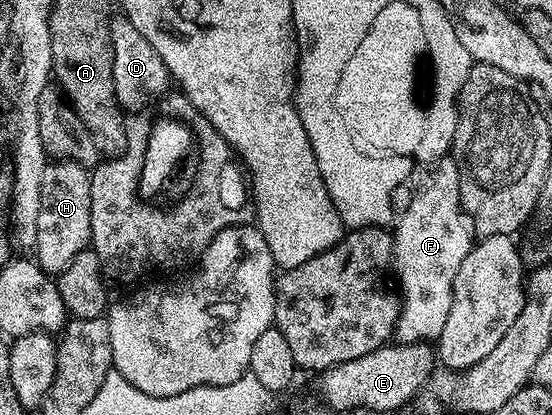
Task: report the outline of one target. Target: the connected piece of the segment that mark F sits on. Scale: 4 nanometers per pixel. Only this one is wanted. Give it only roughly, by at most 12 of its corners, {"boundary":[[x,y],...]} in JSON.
{"boundary":[[448,155],[393,229],[394,340],[438,342],[475,244]]}

